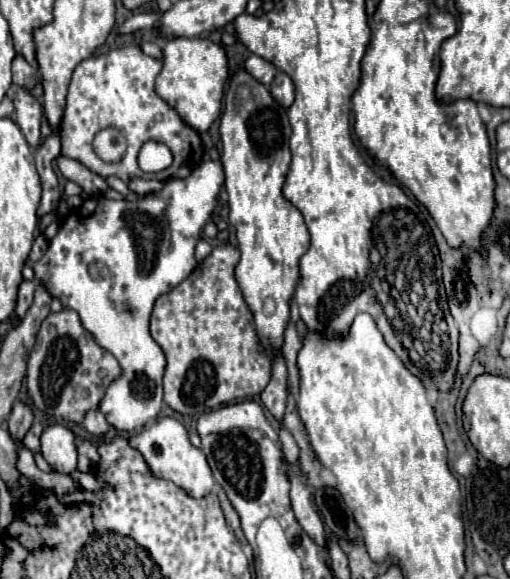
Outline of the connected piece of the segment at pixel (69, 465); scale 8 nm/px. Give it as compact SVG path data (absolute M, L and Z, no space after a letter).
M51 423L41 433L41 453L45 461L59 473L71 473L77 467L75 435L67 425Z

